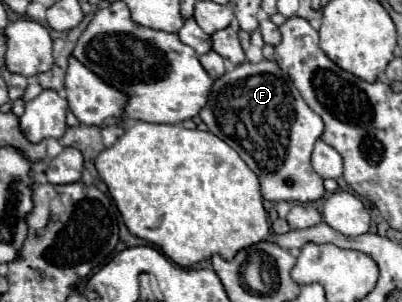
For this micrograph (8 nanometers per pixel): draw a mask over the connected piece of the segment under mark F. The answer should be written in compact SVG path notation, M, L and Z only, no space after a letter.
M265 58L257 64L245 60L243 64L225 72L221 78L217 78L213 82L211 92L209 92L209 100L201 108L199 116L207 124L209 132L213 132L217 138L227 142L245 160L245 164L257 174L257 178L261 182L261 194L265 200L313 202L325 194L323 178L309 164L313 144L323 132L323 120L307 106L307 102L303 100L303 96L295 88L289 74L283 72L275 60Z

